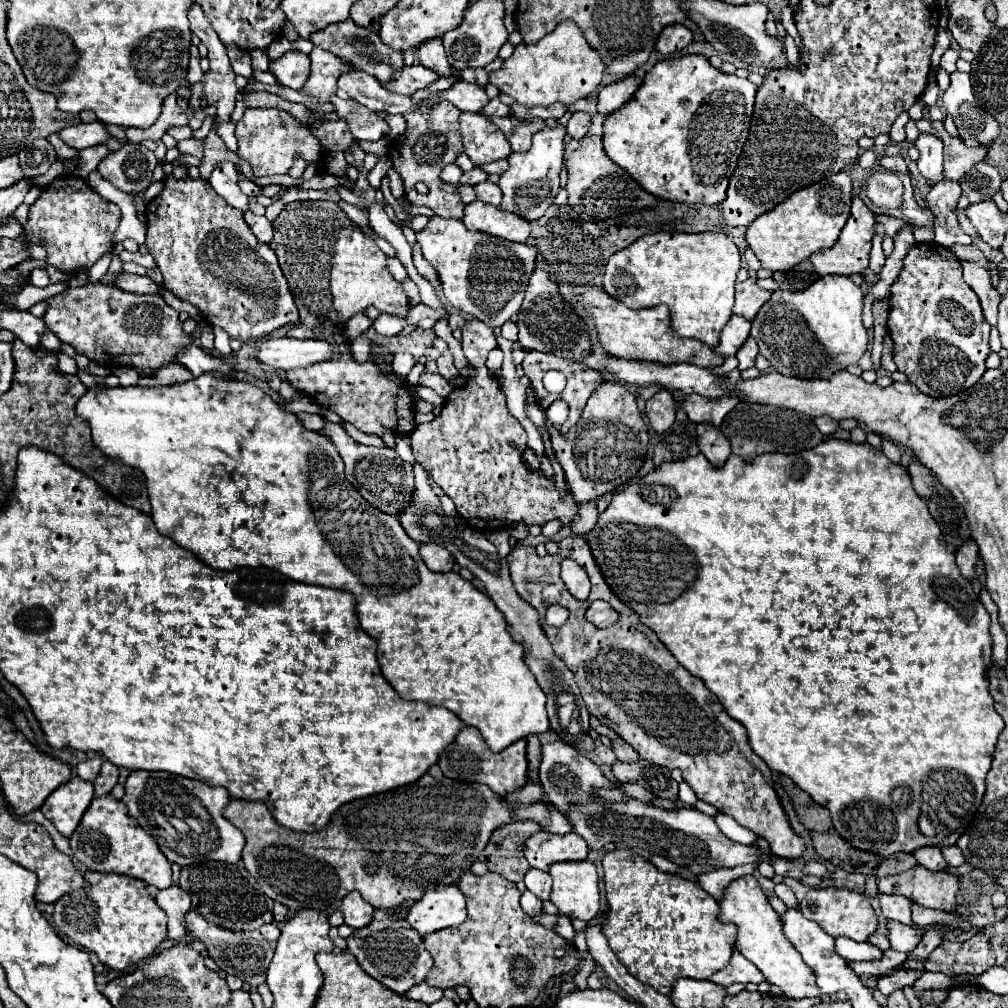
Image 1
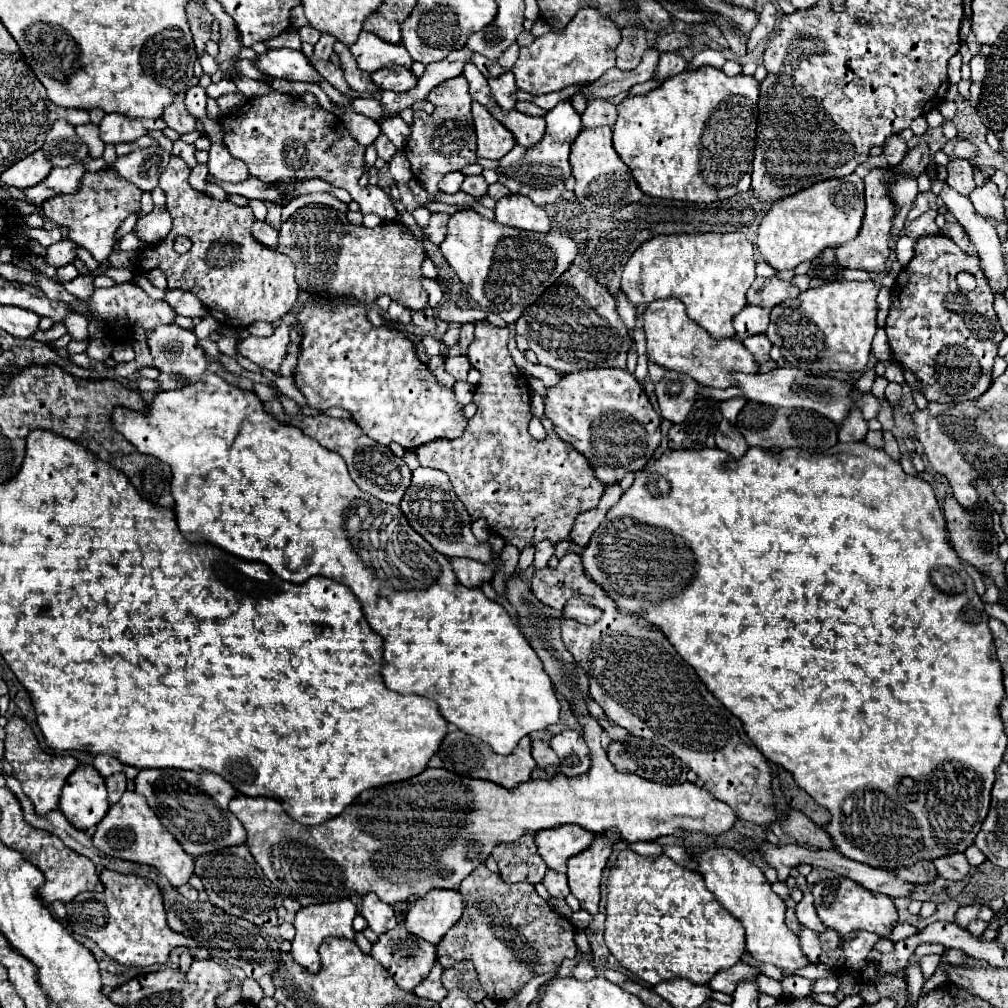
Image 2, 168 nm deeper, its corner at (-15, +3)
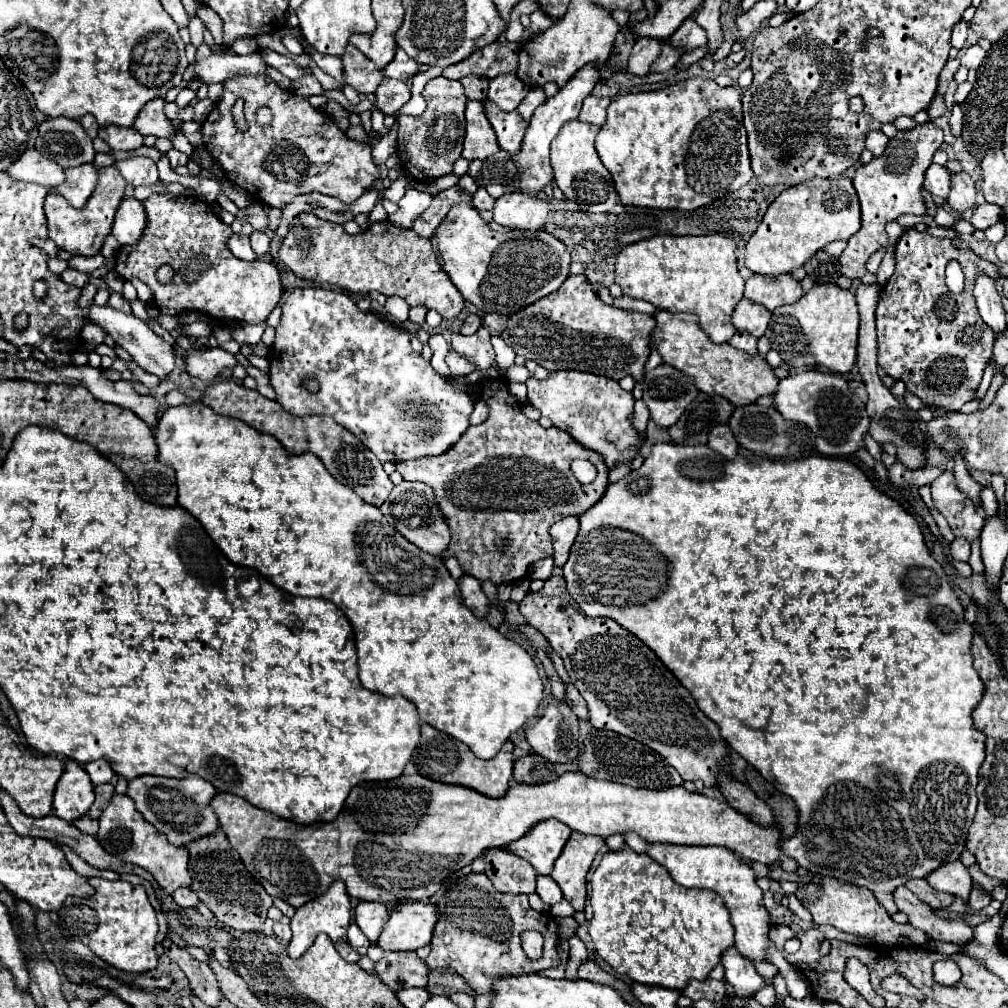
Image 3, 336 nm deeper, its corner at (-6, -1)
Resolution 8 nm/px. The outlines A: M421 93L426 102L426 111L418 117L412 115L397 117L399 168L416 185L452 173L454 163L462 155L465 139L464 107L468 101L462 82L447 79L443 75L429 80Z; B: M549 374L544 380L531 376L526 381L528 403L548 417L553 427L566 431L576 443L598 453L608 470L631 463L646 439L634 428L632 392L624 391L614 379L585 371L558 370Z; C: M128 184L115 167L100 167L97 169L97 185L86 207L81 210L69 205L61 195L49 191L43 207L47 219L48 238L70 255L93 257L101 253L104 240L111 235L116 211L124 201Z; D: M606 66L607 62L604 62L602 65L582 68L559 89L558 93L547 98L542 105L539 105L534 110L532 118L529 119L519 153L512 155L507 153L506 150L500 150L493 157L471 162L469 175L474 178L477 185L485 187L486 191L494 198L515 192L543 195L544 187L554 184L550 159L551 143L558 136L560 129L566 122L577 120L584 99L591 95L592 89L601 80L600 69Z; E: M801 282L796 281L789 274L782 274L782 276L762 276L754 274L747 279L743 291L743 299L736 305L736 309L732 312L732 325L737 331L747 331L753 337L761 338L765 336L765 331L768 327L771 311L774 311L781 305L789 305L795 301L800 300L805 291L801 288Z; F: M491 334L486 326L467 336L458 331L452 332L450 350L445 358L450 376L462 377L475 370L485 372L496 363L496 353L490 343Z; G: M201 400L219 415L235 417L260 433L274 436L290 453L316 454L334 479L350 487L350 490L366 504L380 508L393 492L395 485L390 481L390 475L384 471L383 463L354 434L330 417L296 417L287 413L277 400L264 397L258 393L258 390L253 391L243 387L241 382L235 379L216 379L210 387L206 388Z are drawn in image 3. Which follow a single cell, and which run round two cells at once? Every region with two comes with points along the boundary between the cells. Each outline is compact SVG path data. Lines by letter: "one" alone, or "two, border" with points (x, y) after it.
A: one
B: one
C: one
D: one
E: two, border (743, 298), (761, 304), (770, 311)
F: two, border (450, 349), (453, 348), (461, 354), (475, 369)
G: one

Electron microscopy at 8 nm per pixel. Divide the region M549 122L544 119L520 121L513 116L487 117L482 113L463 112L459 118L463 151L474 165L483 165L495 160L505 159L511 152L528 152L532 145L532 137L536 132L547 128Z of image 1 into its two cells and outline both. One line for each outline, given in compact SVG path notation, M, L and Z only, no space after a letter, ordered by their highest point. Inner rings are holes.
M463 112L459 118L463 151L474 165L510 156L512 148L503 132L482 113Z
M509 115L506 117L491 117L490 119L506 136L512 151L519 153L528 152L532 145L531 141L534 134L547 128L549 124L544 119L520 121Z

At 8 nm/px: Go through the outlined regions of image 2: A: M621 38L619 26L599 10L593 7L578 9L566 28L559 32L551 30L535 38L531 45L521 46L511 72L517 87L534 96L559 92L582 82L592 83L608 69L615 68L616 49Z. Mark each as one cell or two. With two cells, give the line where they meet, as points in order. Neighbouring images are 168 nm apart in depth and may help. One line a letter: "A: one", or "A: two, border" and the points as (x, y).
A: one

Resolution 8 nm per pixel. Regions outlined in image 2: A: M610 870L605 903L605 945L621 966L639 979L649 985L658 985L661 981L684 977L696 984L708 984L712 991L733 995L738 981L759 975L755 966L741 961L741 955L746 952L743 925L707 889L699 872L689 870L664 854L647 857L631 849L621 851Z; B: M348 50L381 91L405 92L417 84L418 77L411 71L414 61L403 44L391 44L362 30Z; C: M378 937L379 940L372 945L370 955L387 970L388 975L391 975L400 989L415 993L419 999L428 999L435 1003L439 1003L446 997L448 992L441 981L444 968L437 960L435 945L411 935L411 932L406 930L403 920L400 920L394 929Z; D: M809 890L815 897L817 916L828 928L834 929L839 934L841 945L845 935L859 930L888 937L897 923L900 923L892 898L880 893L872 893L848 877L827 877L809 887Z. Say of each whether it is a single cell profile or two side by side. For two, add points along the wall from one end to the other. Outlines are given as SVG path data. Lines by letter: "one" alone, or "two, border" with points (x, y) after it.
A: two, border (740, 960), (720, 970), (708, 983)
B: two, border (410, 70), (398, 64), (386, 64), (370, 74)
C: two, border (436, 959), (432, 963), (428, 974), (413, 991)
D: one

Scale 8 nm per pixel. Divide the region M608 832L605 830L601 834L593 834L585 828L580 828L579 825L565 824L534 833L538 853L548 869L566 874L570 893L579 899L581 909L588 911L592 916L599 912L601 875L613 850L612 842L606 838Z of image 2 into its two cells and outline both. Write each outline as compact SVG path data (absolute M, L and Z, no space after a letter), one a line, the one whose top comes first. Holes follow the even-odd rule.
M565 824L534 833L534 840L548 869L566 874L566 861L587 849L595 837L579 825Z
M608 830L594 834L595 840L575 856L566 861L566 876L570 893L579 899L581 909L592 916L599 912L600 881L613 844L606 838Z

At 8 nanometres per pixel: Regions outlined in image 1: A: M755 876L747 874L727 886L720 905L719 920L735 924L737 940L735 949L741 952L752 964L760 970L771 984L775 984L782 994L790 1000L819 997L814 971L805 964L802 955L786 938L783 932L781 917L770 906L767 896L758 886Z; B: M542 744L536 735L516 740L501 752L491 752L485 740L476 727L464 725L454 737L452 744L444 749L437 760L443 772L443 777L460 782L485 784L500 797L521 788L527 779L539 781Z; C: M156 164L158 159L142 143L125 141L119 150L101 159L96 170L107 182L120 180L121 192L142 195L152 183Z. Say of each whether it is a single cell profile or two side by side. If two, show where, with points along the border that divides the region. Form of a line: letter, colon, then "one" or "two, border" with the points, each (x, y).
A: one
B: two, border (525, 739), (527, 775), (529, 778)
C: one

